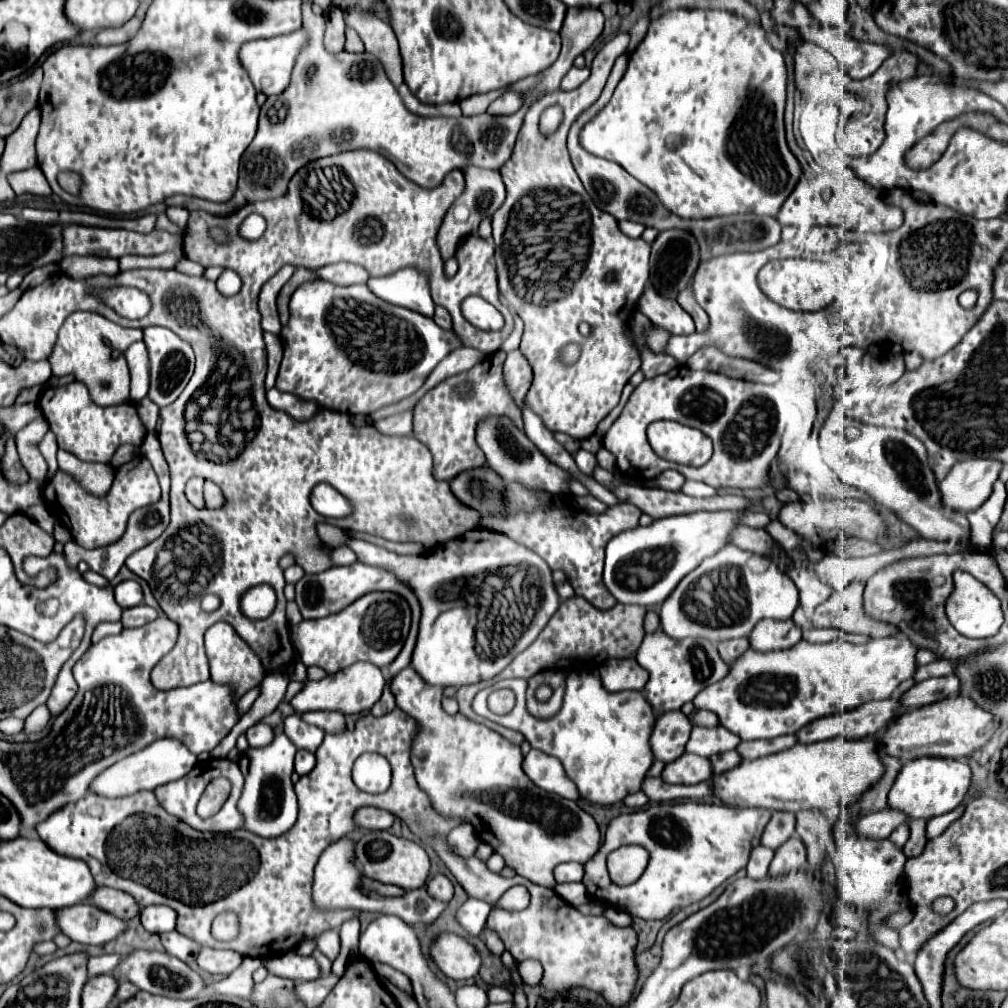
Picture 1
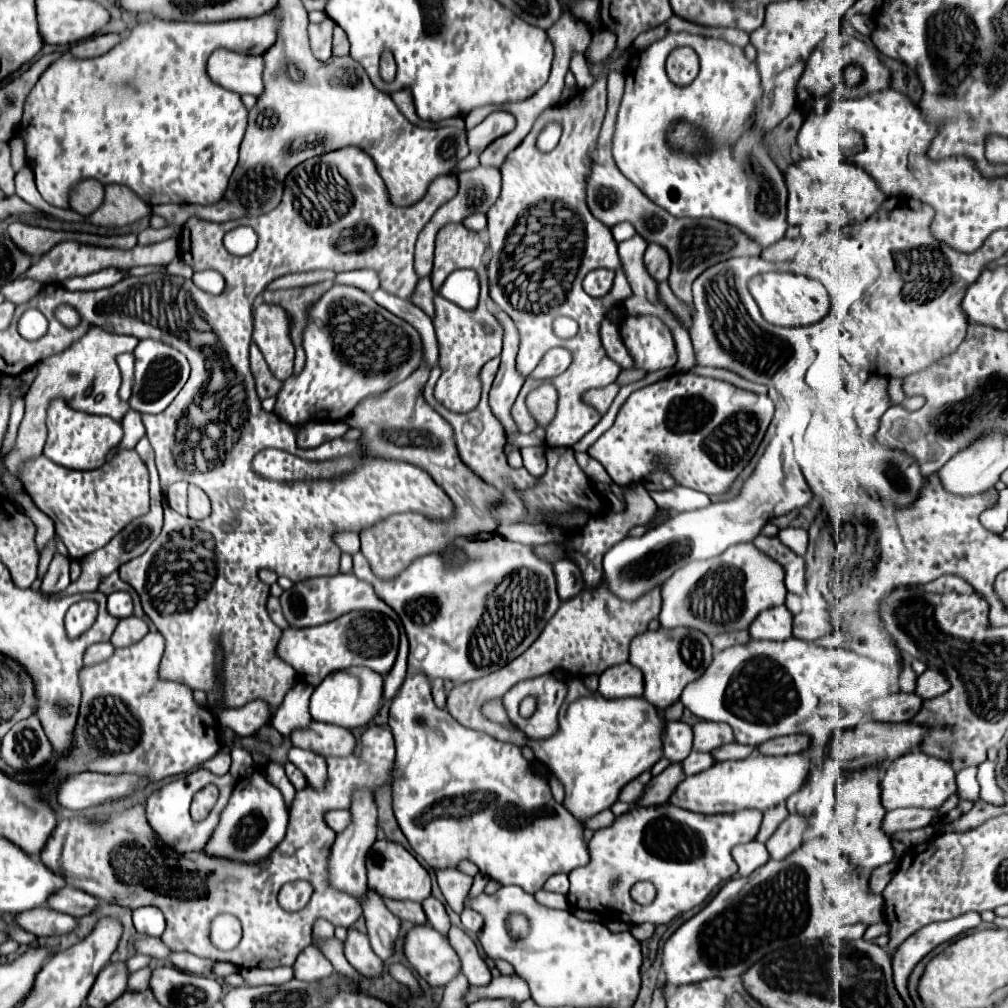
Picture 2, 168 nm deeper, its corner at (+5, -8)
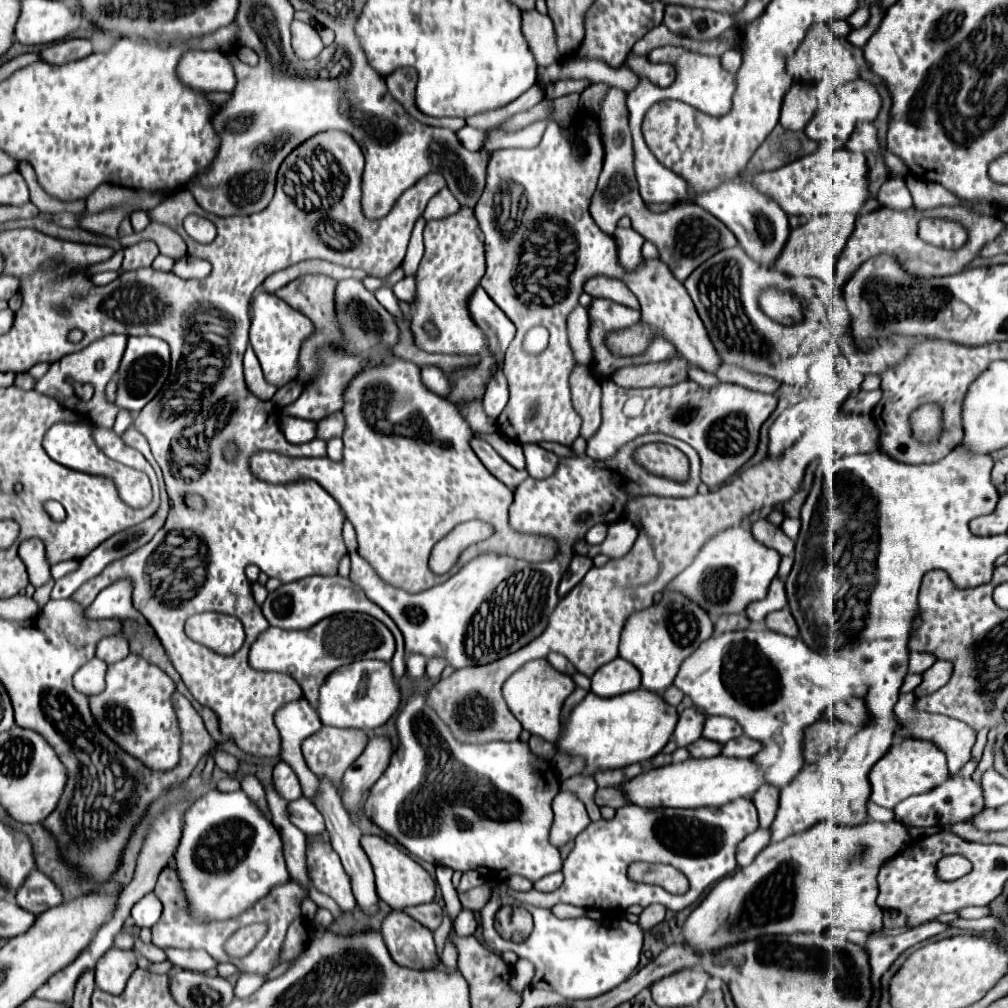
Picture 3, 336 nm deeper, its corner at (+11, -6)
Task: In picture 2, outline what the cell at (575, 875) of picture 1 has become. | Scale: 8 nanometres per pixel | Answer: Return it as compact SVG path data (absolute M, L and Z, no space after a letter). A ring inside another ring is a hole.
M554 874L546 880L544 890L548 892L558 892L558 894L566 894L568 892L568 876L566 874Z

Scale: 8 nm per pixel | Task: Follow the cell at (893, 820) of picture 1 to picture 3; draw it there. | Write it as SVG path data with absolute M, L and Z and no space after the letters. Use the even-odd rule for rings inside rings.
M950 776L948 782L940 784L938 788L930 790L928 794L918 794L912 798L906 798L900 802L900 806L894 808L896 820L902 822L904 826L918 826L918 828L932 828L940 824L954 824L954 822L964 822L970 816L978 814L984 808L982 800L982 788L972 782L972 778L960 778L960 776Z

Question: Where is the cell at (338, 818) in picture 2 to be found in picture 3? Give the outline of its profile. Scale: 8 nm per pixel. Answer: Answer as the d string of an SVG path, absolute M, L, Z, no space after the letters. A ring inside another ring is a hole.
M298 798L288 804L290 820L296 824L304 834L320 834L326 830L322 814L316 810L316 806L308 798Z

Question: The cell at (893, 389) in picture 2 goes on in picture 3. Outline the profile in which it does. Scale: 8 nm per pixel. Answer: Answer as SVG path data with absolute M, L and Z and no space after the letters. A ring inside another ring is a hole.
M874 390L874 392L858 392L854 396L850 396L846 402L844 402L844 410L848 412L864 412L868 414L882 398L882 390Z

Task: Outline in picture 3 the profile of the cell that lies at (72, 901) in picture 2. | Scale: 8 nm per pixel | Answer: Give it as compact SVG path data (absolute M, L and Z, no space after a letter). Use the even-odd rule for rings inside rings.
M32 872L26 882L18 888L16 902L32 914L42 914L48 908L60 906L64 902L64 896L46 874Z

